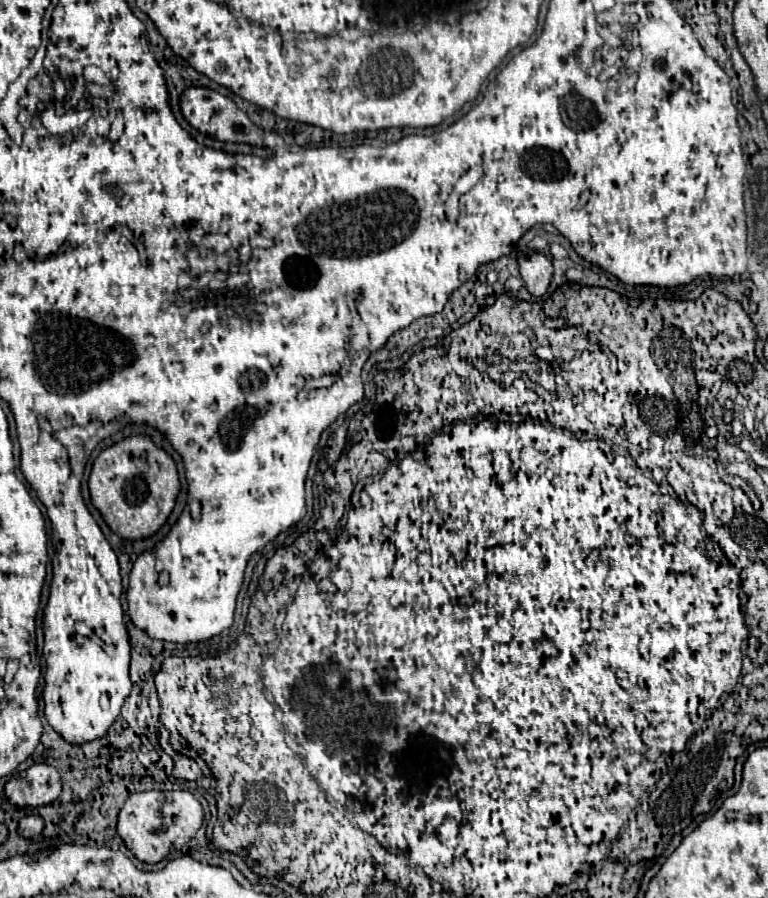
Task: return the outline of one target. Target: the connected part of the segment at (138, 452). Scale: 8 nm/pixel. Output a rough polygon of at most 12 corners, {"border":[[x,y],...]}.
{"border":[[148,436],[96,456],[88,488],[114,534],[142,540],[180,492]]}

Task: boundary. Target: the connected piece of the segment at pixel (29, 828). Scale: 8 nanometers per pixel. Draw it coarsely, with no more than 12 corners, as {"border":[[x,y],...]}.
{"border":[[28,814],[18,824],[18,834],[34,838],[44,830],[38,814]]}

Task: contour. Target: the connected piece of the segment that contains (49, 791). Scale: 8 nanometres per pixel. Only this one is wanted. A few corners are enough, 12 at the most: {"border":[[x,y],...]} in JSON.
{"border":[[34,764],[4,786],[18,808],[46,806],[60,796],[60,774]]}

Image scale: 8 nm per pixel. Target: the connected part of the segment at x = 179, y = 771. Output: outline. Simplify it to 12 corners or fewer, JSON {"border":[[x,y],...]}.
{"border":[[173,754],[172,775],[196,781],[201,774],[195,760]]}

